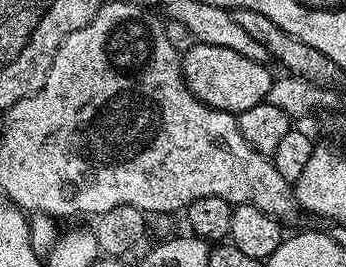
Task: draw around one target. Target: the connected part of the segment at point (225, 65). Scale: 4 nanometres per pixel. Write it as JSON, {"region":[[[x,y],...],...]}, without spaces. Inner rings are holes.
{"region":[[[201,42],[184,52],[181,61],[185,84],[189,86],[194,97],[206,103],[208,107],[229,111],[235,116],[242,115],[247,109],[268,100],[275,80],[275,75],[272,75],[269,69],[266,64],[251,61],[251,57],[243,57],[232,49]]]}

